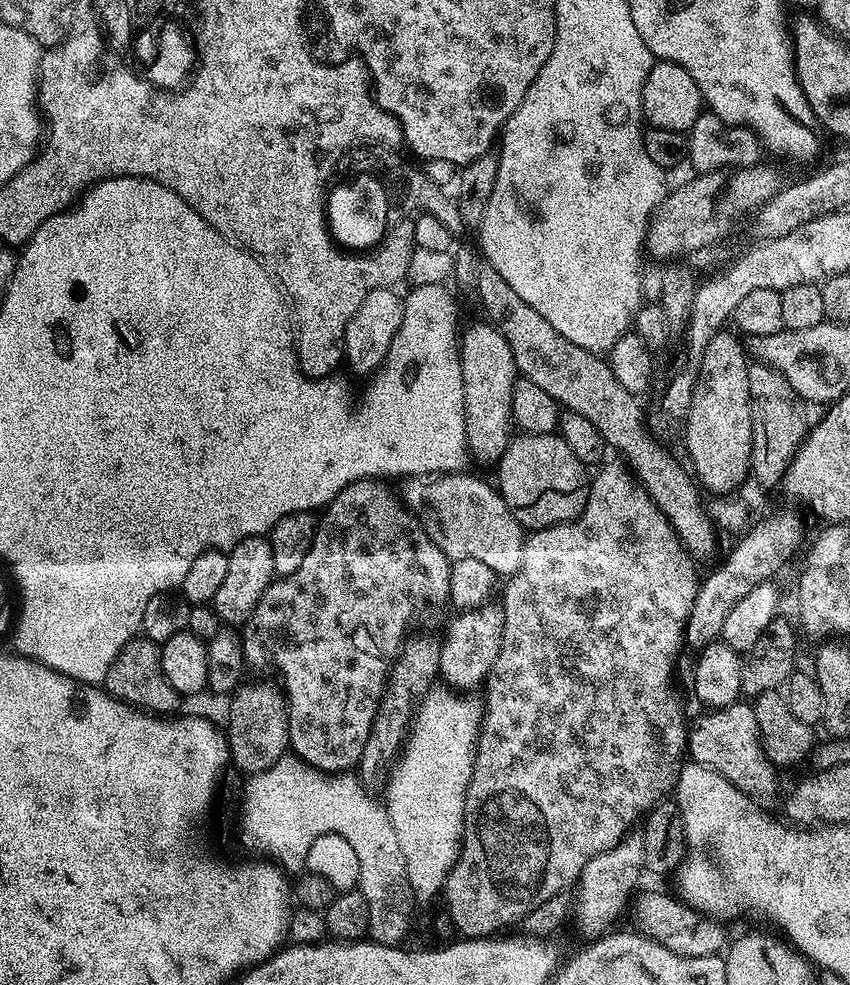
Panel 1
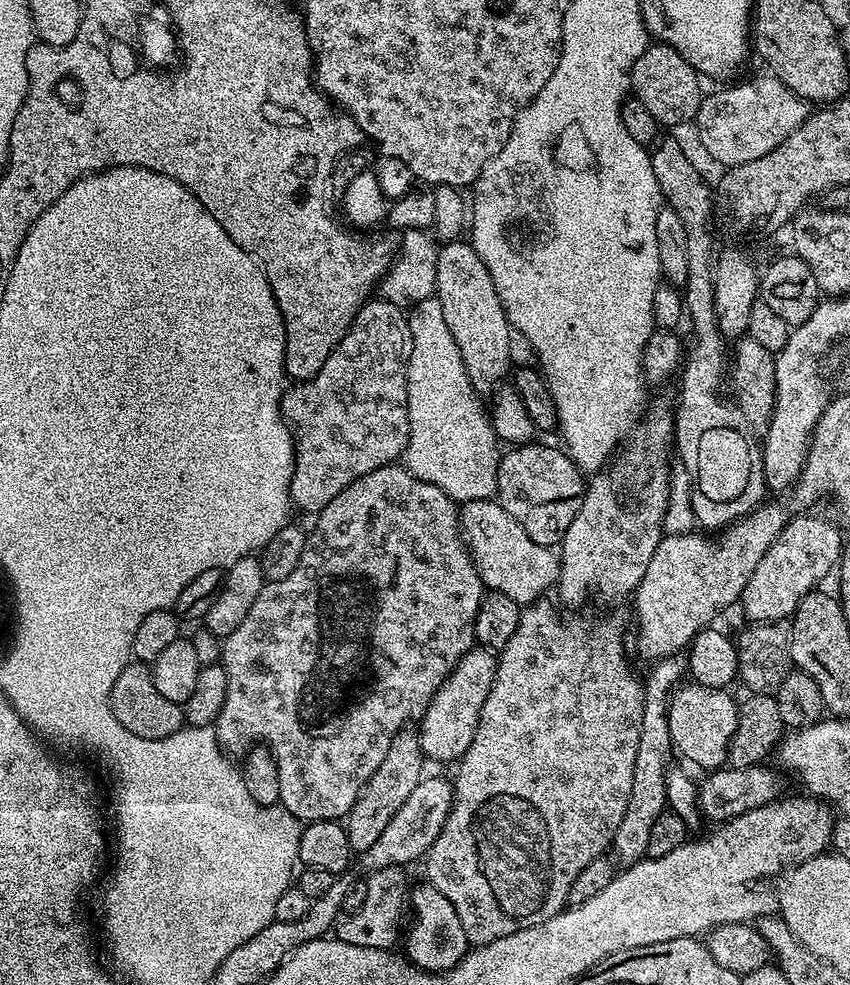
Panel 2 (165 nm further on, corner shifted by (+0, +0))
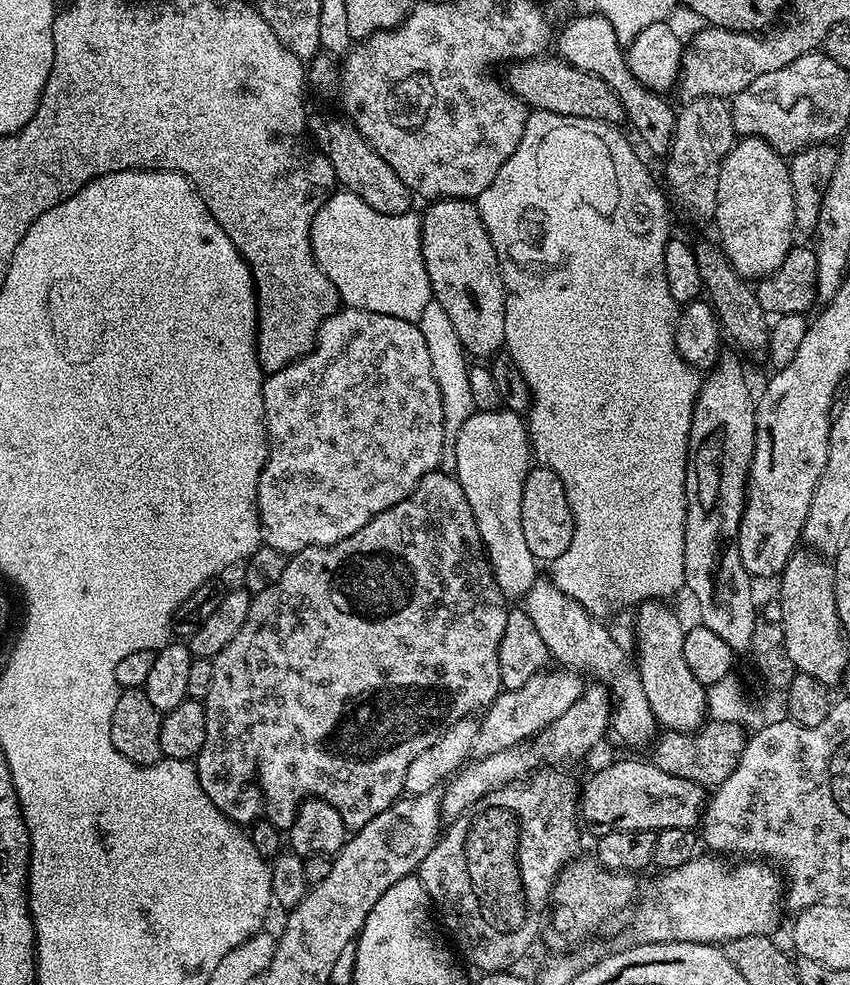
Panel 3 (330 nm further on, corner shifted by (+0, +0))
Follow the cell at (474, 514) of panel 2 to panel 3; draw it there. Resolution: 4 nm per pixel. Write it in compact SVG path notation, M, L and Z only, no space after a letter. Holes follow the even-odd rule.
M537 578L533 582L528 593L522 597L522 608L534 622L542 642L546 642L549 657L553 661L561 660L564 663L561 665L585 677L596 676L592 678L610 689L615 700L611 731L620 735L622 743L647 749L658 735L654 710L650 710L646 690L642 690L639 672L624 657L619 642L600 625L603 623L589 614L581 604L574 602L574 598L562 594L562 590L558 590L558 586L554 586L548 578Z

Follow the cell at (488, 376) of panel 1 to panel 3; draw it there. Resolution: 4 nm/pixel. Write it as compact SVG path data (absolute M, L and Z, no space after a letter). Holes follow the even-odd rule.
M434 200L422 212L420 241L426 274L430 278L432 295L439 311L446 314L451 331L458 334L460 345L472 358L491 358L505 347L506 306L504 305L504 283L494 246L484 229L482 218L472 200Z

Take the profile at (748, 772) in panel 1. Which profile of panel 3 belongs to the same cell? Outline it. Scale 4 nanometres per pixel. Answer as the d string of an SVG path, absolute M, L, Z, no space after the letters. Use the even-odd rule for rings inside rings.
M645 600L635 609L637 660L634 667L642 678L642 690L646 690L657 725L673 732L695 732L706 720L706 688L694 678L690 666L686 666L682 654L686 628L666 605L658 600Z

